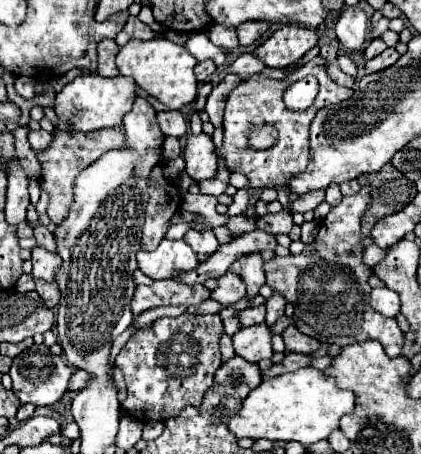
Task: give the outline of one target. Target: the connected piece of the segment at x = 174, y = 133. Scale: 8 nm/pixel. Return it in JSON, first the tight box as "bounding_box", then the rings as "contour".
{"bounding_box":[158,111,186,137],"contour":[[[166,111],[158,113],[158,125],[164,135],[168,137],[184,137],[186,135],[186,123],[180,111]]]}

